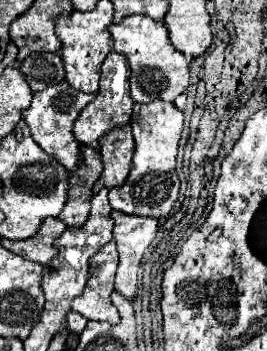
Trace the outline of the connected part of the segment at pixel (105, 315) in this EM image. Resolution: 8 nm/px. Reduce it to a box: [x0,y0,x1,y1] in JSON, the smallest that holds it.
[72,243,120,325]

